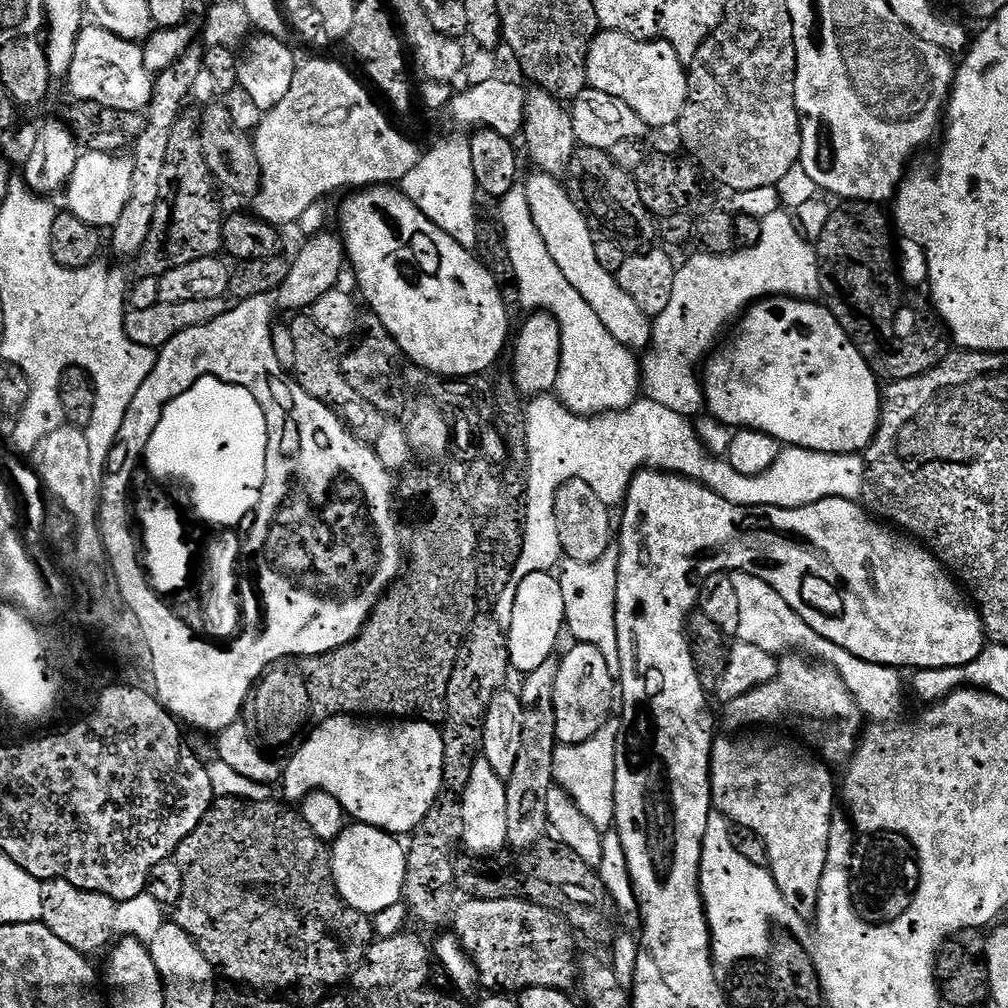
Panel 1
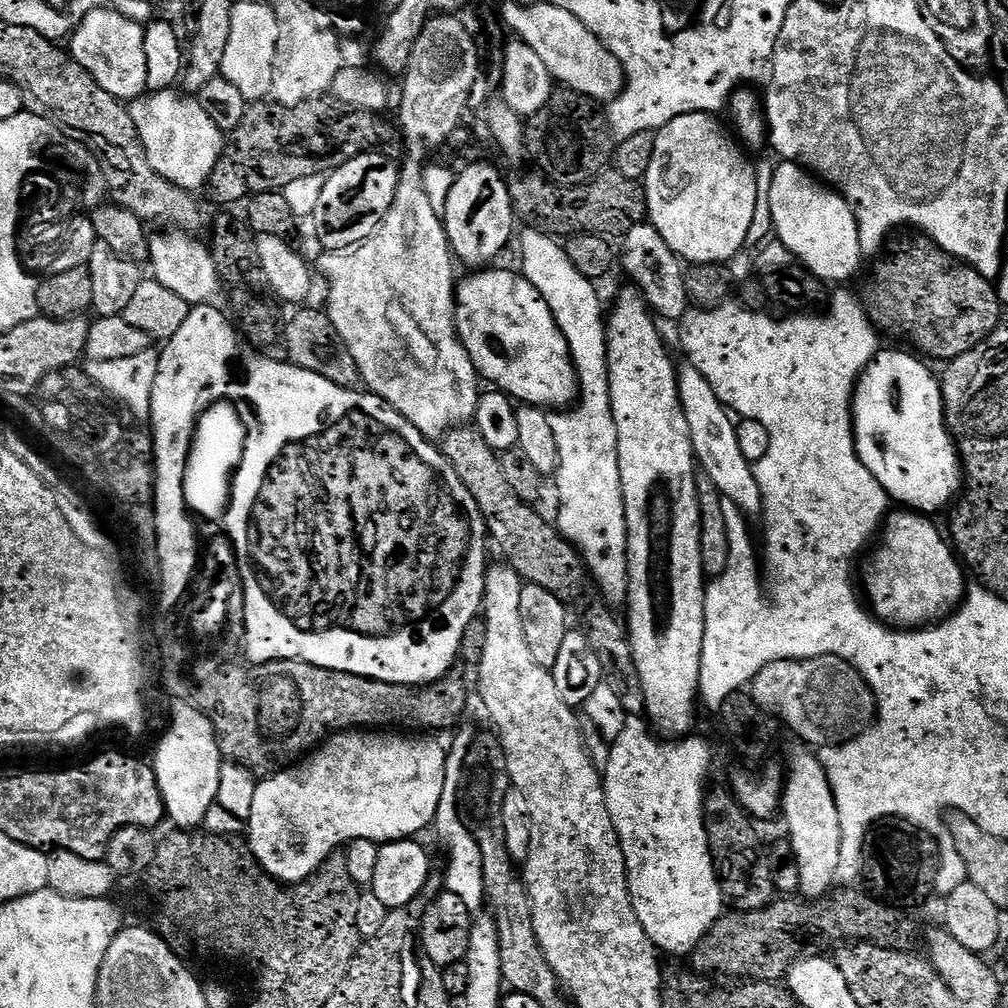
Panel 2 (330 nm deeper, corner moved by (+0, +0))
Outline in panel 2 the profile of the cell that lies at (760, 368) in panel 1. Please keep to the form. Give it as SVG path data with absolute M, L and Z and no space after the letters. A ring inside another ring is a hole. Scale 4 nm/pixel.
M877 351L875 360L860 375L856 391L852 393L852 432L856 436L856 453L862 466L878 478L889 497L905 509L933 514L944 507L947 509L957 499L962 488L962 465L944 420L940 380L932 377L931 370L919 355L908 352Z

